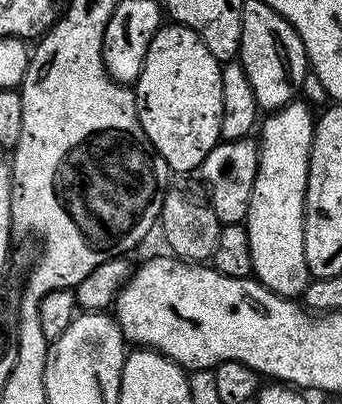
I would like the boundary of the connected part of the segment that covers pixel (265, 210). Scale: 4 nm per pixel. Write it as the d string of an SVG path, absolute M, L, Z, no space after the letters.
M296 99L262 118L257 136L259 166L245 222L254 280L266 287L267 292L288 299L298 298L312 280L305 263L303 208L316 118L313 113L311 117L310 107L302 105L301 101Z

